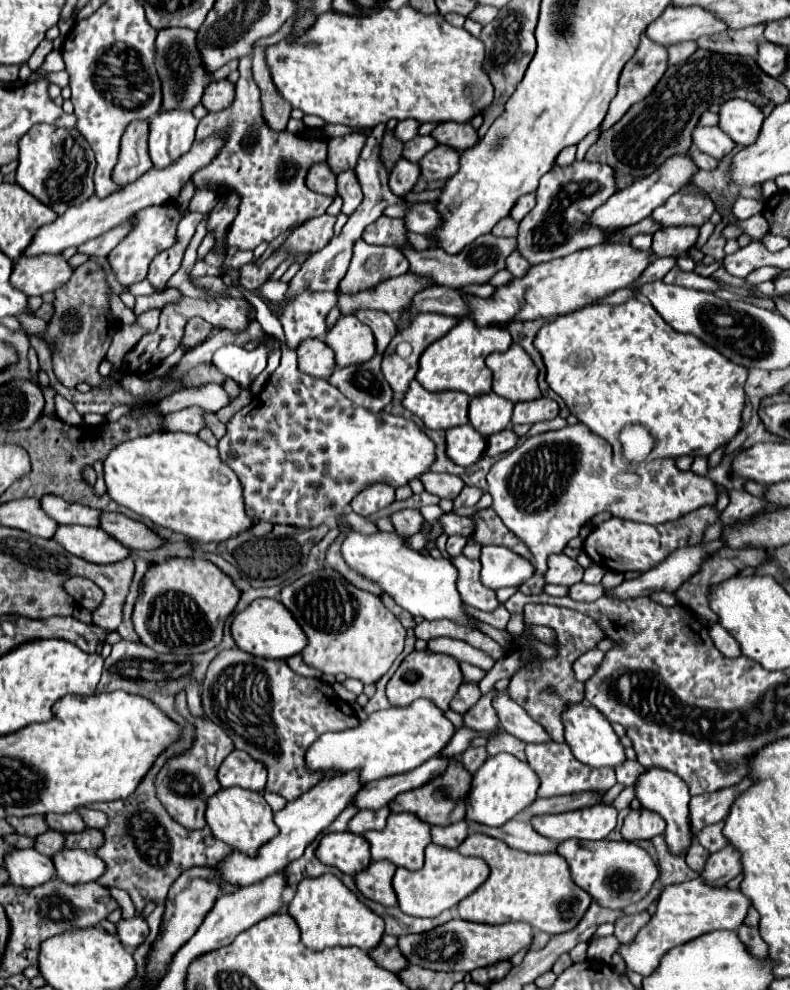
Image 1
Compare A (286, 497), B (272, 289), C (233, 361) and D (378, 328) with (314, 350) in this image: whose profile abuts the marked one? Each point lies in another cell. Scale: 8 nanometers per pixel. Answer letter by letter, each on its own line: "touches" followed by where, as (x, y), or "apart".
A: touches (303, 371)
B: apart
C: apart
D: apart

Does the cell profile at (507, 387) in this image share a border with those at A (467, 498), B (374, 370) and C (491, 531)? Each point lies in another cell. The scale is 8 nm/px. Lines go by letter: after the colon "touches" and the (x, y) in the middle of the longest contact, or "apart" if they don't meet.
A: apart
B: apart
C: apart

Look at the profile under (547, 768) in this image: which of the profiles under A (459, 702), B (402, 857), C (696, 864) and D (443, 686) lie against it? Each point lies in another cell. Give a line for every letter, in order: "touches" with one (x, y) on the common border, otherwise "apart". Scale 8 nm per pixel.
A: apart
B: apart
C: apart
D: apart

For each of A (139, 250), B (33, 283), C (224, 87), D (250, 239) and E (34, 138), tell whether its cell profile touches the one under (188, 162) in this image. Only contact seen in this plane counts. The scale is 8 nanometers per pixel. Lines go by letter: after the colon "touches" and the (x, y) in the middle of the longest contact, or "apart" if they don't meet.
A: touches (151, 205)
B: touches (42, 254)
C: apart
D: touches (216, 154)
E: touches (77, 204)

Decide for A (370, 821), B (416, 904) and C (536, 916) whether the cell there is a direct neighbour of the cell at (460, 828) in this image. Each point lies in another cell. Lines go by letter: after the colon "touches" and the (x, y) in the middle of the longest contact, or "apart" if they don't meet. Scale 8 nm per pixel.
A: apart
B: touches (444, 846)
C: touches (463, 840)

